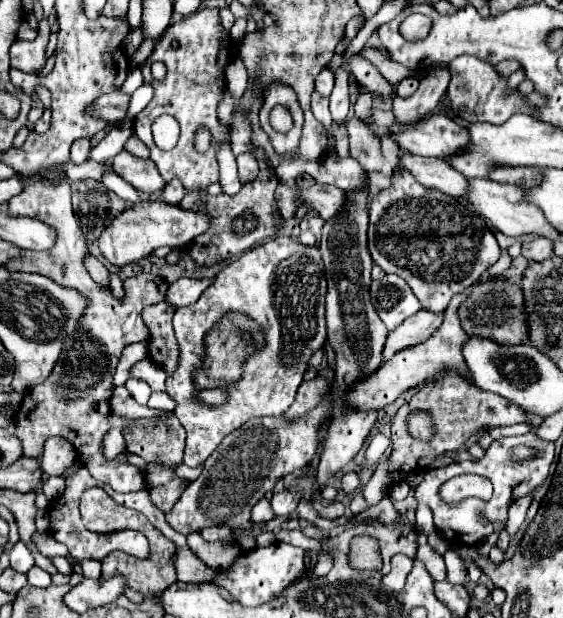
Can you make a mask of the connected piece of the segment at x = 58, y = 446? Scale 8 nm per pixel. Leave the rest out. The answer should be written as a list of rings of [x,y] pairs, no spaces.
[[[52,436],[44,444],[40,466],[48,476],[62,476],[62,470],[76,460],[74,446],[68,440]]]

